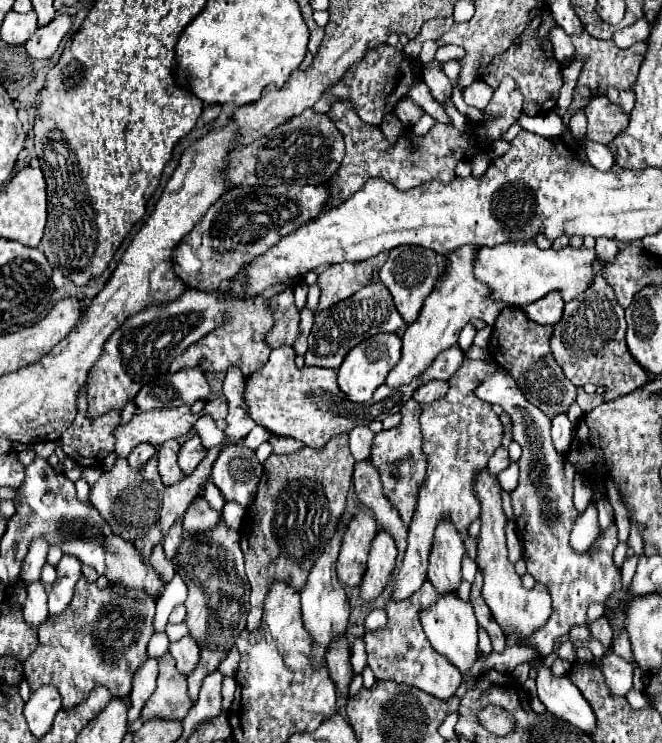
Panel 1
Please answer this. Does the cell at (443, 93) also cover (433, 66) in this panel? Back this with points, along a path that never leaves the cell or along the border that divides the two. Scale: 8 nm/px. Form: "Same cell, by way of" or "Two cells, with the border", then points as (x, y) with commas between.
Same cell, by way of (438, 81)

